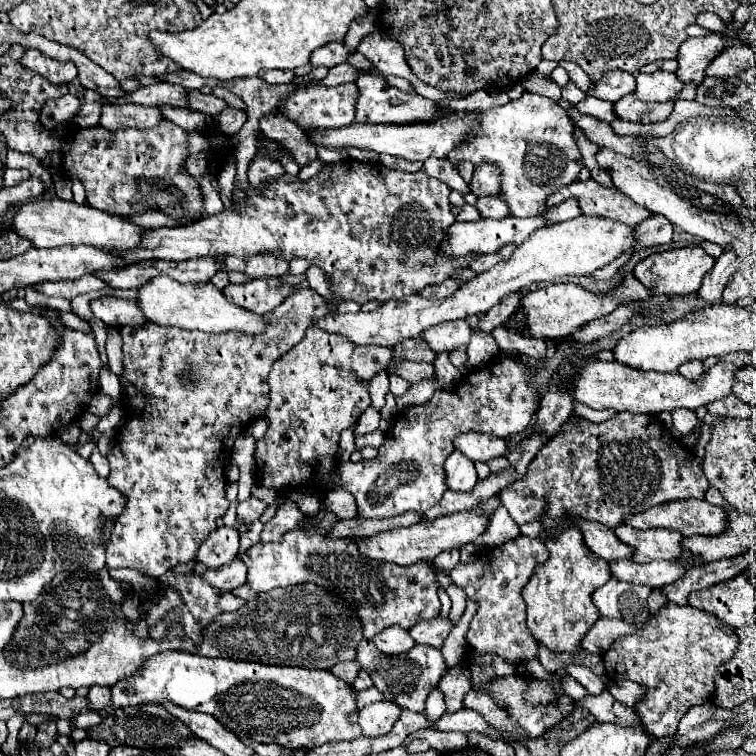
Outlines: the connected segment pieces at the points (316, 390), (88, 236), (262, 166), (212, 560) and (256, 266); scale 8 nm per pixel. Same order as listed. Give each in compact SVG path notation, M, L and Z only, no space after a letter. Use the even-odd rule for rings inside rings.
M310 326L306 330L306 336L302 342L298 342L294 348L290 348L286 354L282 354L272 370L270 370L270 404L266 408L266 420L268 430L266 436L262 436L256 442L256 476L258 480L274 490L286 488L286 486L308 486L316 484L322 488L322 478L336 468L338 462L338 442L340 432L346 428L352 428L356 420L371 404L368 386L370 380L380 370L386 370L390 363L393 350L381 346L359 346L352 342L346 342L342 336L334 334L322 334L322 330L314 330Z
M58 198L34 200L34 202L28 202L28 204L22 204L20 212L14 216L12 226L14 226L14 232L18 232L22 238L28 238L36 248L94 246L94 248L100 248L100 250L106 250L106 252L130 252L130 250L136 250L136 248L140 248L140 242L142 242L144 234L150 232L150 228L140 226L140 224L136 224L136 222L124 218L124 216L102 212L102 210L86 206L86 204L80 206L76 202L66 202L66 200L58 200Z
M254 156L250 166L248 166L248 180L254 184L254 186L260 186L264 180L272 178L272 176L280 176L284 174L284 168L280 162L276 160L270 160L270 158L262 158L262 156Z
M220 526L214 528L206 542L202 542L196 560L206 564L208 568L218 568L224 566L226 562L232 562L240 552L240 534L234 528Z
M258 256L258 258L248 258L246 260L246 274L250 278L262 278L262 276L288 276L290 274L290 266L286 262L282 262L280 258L266 258L266 256Z

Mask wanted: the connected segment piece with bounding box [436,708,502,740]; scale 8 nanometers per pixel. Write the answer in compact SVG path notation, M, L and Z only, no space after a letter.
M462 708L454 714L444 714L438 722L436 722L436 728L438 730L460 730L460 732L480 732L492 740L500 740L502 738L502 732L498 732L498 728L490 726L478 712L474 710L468 710L468 708Z

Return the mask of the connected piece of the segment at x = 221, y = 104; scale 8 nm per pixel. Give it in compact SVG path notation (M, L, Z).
M188 90L188 102L192 110L198 110L198 112L204 112L208 116L218 116L224 108L228 108L228 102L212 96L212 94L200 94L200 92L194 92L194 90Z

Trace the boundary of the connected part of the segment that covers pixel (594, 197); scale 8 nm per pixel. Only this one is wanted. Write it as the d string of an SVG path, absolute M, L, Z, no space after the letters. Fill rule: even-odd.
M592 178L586 182L574 182L570 186L564 186L562 190L558 190L558 194L554 194L554 198L550 198L550 202L546 202L546 206L556 206L568 198L578 198L582 214L586 216L614 218L630 226L636 226L650 216L650 210L644 210L642 206L634 204L616 186L606 188Z

